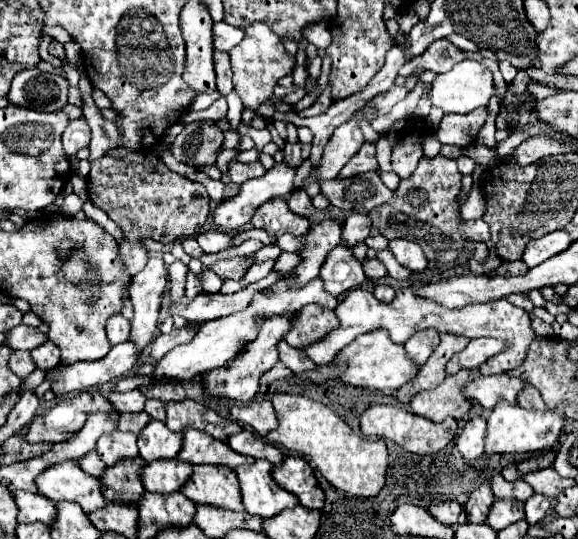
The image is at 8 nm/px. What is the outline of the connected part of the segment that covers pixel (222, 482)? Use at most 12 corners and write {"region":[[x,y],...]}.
{"region":[[193,465],[181,487],[193,503],[243,509],[235,471]]}

